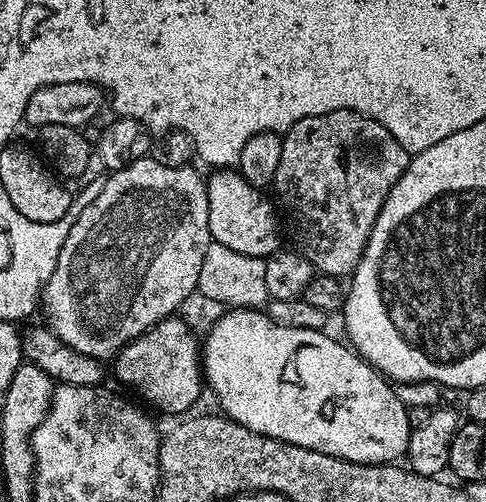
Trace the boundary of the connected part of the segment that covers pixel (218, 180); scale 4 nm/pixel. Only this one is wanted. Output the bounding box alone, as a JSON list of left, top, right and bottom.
[205,167,283,259]

